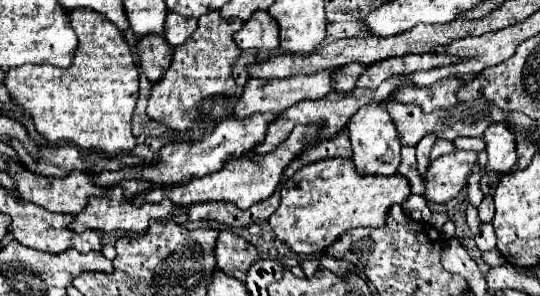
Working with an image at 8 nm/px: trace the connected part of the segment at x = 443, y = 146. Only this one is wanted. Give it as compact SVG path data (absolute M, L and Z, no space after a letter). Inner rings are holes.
M435 140L433 148L431 148L429 158L431 158L431 160L435 160L435 158L439 158L441 154L447 154L447 152L453 152L453 150L455 150L453 142L449 142L449 140Z

